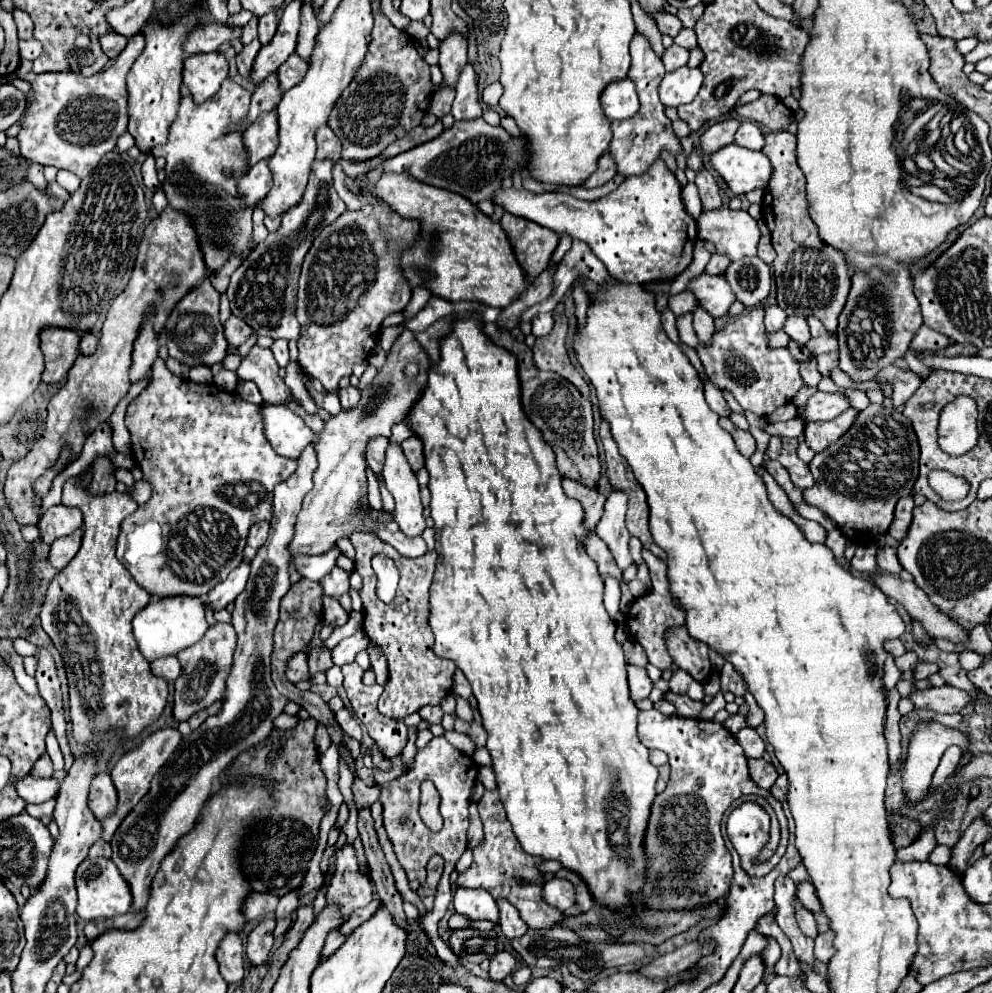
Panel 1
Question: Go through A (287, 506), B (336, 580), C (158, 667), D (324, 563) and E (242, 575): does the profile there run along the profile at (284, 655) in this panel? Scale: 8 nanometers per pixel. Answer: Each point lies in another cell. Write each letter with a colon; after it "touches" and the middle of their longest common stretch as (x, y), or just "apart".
A: touches (272, 647)
B: touches (321, 587)
C: apart
D: touches (310, 579)
E: apart

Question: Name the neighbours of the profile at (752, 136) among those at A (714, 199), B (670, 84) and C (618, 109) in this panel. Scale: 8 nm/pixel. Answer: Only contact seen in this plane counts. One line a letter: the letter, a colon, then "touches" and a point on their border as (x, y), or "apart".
A: apart
B: apart
C: apart

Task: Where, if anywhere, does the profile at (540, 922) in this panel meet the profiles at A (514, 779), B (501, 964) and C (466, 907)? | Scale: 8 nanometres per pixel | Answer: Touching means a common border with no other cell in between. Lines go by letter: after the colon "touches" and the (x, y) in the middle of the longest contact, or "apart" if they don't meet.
A: touches (513, 830)
B: apart
C: touches (479, 889)

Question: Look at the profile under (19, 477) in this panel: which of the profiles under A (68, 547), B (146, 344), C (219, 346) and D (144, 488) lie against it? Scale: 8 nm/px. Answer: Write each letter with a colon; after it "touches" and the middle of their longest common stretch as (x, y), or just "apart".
A: apart
B: touches (134, 343)
C: touches (178, 301)
D: apart

